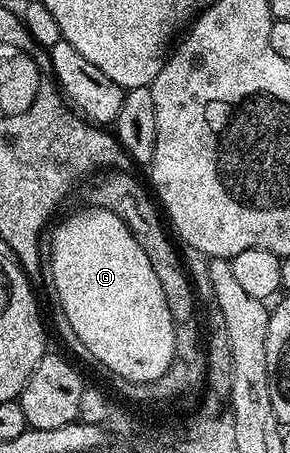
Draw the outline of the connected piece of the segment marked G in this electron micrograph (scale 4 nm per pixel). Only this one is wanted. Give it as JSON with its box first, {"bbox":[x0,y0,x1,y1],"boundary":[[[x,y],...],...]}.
{"bbox":[47,206,178,386],"boundary":[[[88,206],[82,212],[73,212],[57,229],[53,232],[53,241],[47,244],[47,272],[53,275],[53,288],[57,291],[57,300],[61,303],[61,312],[65,315],[65,320],[69,323],[71,331],[77,335],[77,340],[106,368],[109,372],[114,372],[117,376],[122,376],[125,380],[130,380],[130,385],[140,386],[160,381],[165,372],[173,365],[174,356],[178,355],[177,348],[177,328],[171,310],[167,310],[167,298],[163,298],[163,286],[159,286],[159,278],[155,275],[155,270],[151,270],[151,262],[147,259],[147,254],[143,254],[143,246],[131,234],[127,225],[118,218],[111,210]]]}

